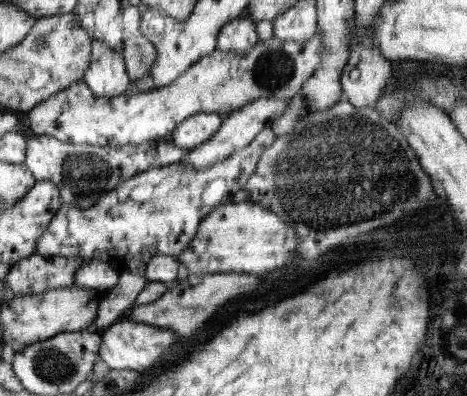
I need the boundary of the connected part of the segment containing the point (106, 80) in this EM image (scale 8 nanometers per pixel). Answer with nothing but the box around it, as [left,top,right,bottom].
[85,41,132,97]

